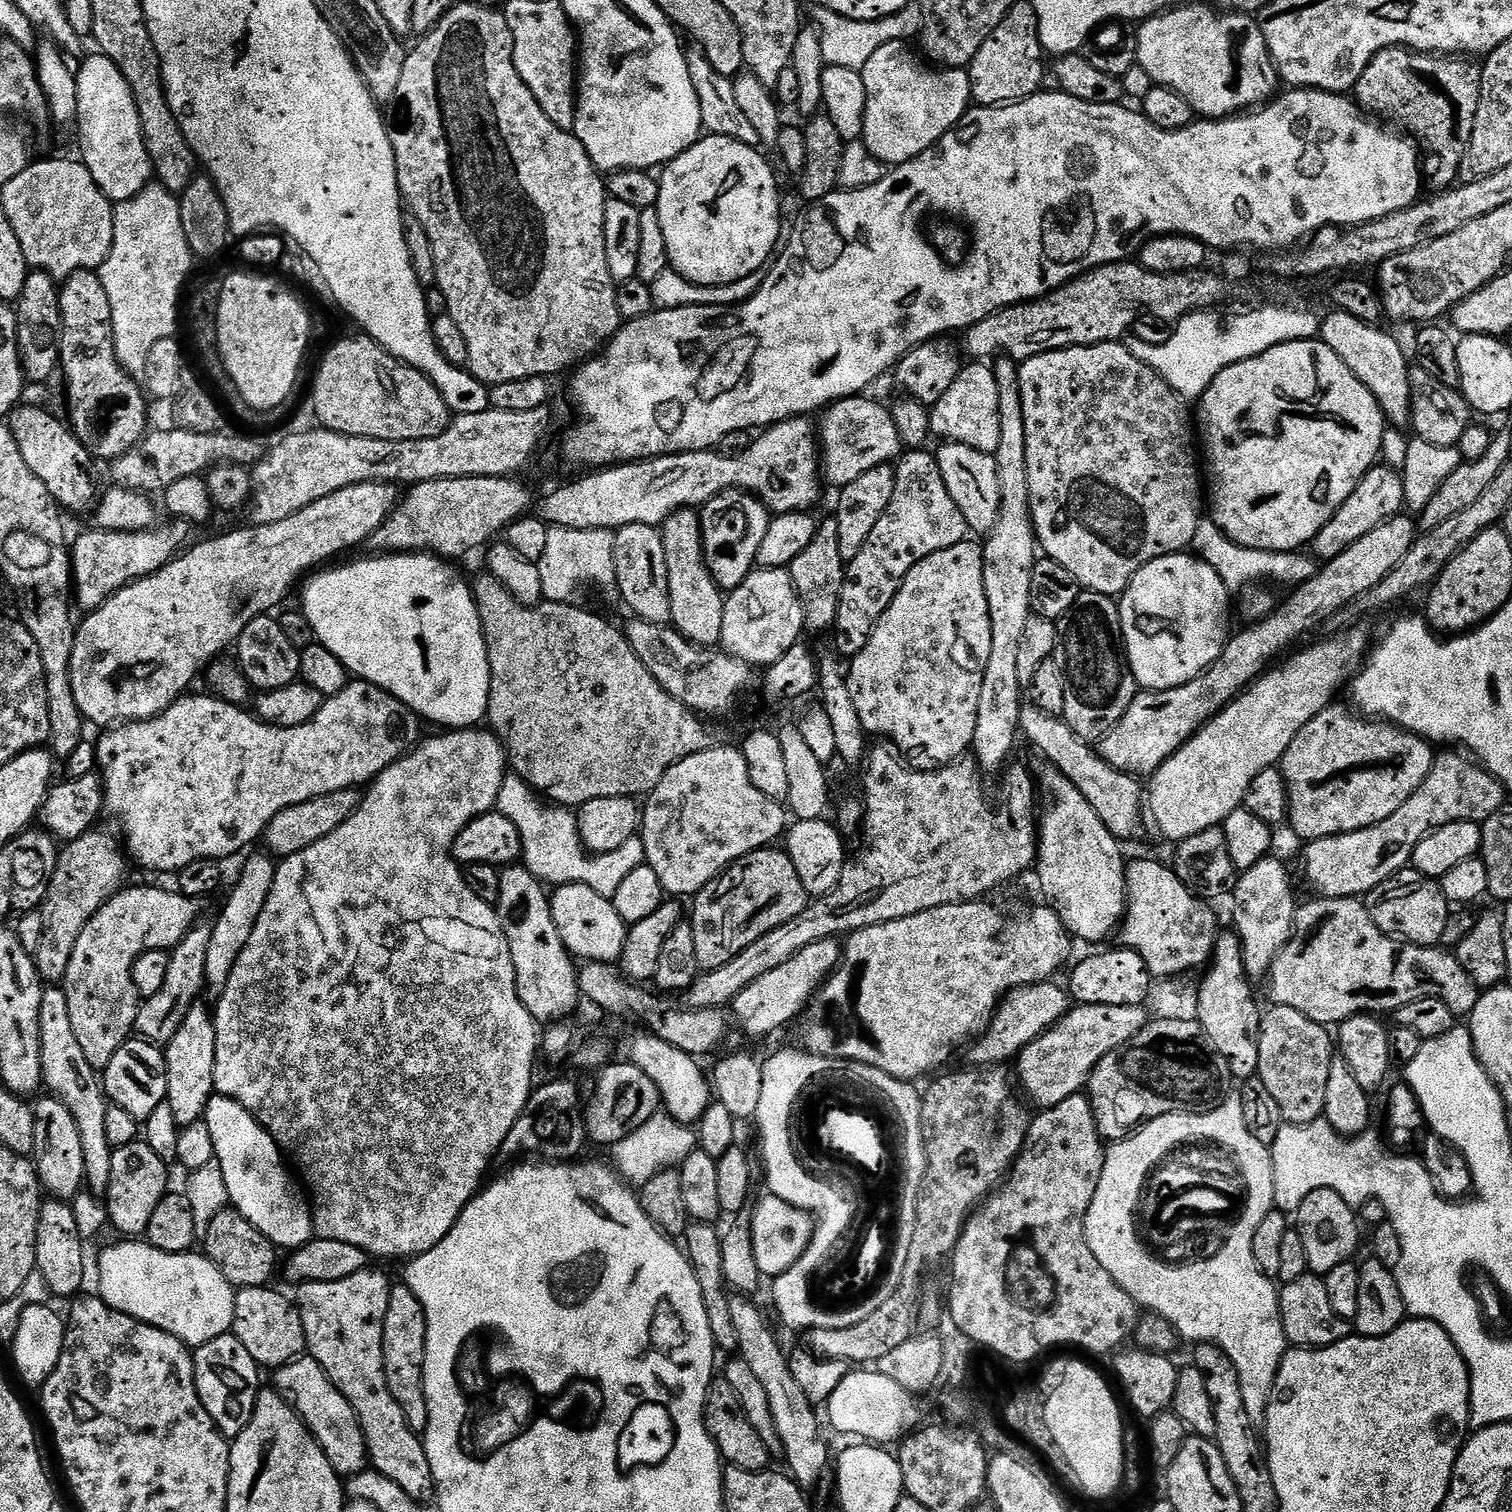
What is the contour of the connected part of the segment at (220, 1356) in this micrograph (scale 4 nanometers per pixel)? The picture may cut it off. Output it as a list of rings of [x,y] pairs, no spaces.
[[[231,1334],[205,1339],[200,1347],[195,1349],[194,1378],[196,1379],[196,1393],[210,1418],[225,1437],[235,1438],[245,1428],[252,1417],[252,1410],[256,1405],[256,1395],[261,1392],[261,1369],[250,1358],[246,1346],[238,1342],[238,1338]]]

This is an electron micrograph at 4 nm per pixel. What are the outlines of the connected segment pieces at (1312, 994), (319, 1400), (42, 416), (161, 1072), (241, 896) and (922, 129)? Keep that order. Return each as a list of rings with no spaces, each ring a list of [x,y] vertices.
[[[1339,896],[1333,900],[1327,898],[1312,898],[1309,904],[1301,903],[1296,909],[1296,922],[1292,939],[1288,941],[1288,945],[1278,954],[1278,958],[1273,962],[1272,968],[1267,974],[1266,983],[1268,983],[1268,996],[1273,1005],[1289,1007],[1298,1010],[1304,1014],[1306,1018],[1312,1019],[1318,1024],[1325,1026],[1338,1026],[1343,1020],[1349,1020],[1352,1016],[1361,1014],[1380,1014],[1383,1008],[1395,1010],[1406,1006],[1415,1000],[1422,998],[1438,998],[1442,1002],[1446,1002],[1446,1006],[1450,1006],[1450,1010],[1457,1018],[1467,1017],[1474,1010],[1474,1006],[1480,997],[1481,988],[1476,985],[1470,978],[1470,974],[1466,974],[1466,970],[1462,970],[1462,966],[1458,962],[1458,958],[1451,951],[1445,950],[1443,947],[1437,946],[1427,948],[1426,946],[1418,946],[1417,944],[1409,944],[1406,940],[1398,940],[1395,936],[1386,936],[1384,931],[1374,922],[1374,918],[1368,912],[1367,903],[1363,899],[1355,896]]]
[[[307,1354],[298,1356],[290,1363],[275,1369],[274,1376],[275,1391],[279,1392],[280,1397],[291,1408],[296,1409],[312,1437],[322,1446],[330,1466],[334,1466],[337,1474],[341,1478],[351,1478],[355,1472],[365,1471],[368,1464],[368,1447],[362,1426],[354,1414],[354,1406],[346,1402],[338,1386],[330,1382],[326,1370],[318,1366],[316,1359]]]
[[[27,402],[13,408],[6,417],[8,428],[14,436],[14,442],[18,442],[18,450],[26,466],[30,466],[30,470],[42,478],[46,490],[50,490],[61,509],[84,512],[89,507],[89,511],[98,500],[96,484],[88,473],[88,467],[94,464],[94,457],[71,427],[61,420],[54,413],[44,408],[35,408]]]
[[[125,1040],[124,1045],[114,1054],[114,1058],[110,1058],[110,1062],[102,1069],[102,1087],[105,1097],[111,1103],[122,1106],[126,1114],[133,1116],[138,1122],[148,1120],[150,1114],[154,1114],[154,1110],[158,1110],[158,1106],[168,1099],[163,1051],[148,1040]]]
[[[259,850],[240,868],[240,877],[228,896],[228,901],[220,908],[216,920],[211,921],[210,947],[206,950],[206,974],[204,982],[207,991],[219,998],[226,990],[226,982],[230,978],[230,970],[234,970],[234,962],[238,962],[238,954],[250,942],[250,934],[254,934],[254,926],[258,922],[258,914],[262,914],[262,906],[270,896],[270,886],[274,886],[277,861],[267,851]]]
[[[902,40],[886,42],[862,69],[862,82],[866,82],[862,139],[870,154],[886,166],[905,164],[928,148],[935,148],[973,103],[972,83],[965,69],[933,66],[916,57],[908,46]]]

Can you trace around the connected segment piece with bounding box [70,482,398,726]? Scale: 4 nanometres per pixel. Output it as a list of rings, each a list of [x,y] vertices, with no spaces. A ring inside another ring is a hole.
[[[362,482],[361,484],[355,484],[354,486],[346,486],[346,490],[334,490],[334,494],[330,494],[327,496],[327,498],[318,498],[318,502],[314,502],[310,506],[306,506],[306,510],[298,510],[298,514],[290,514],[290,518],[282,518],[282,522],[274,522],[273,524],[257,524],[255,526],[247,526],[248,528],[240,528],[237,530],[237,532],[232,532],[229,534],[229,536],[216,536],[213,538],[213,540],[204,540],[201,542],[201,544],[193,543],[191,547],[189,547],[187,550],[181,551],[179,555],[177,555],[175,560],[171,560],[168,565],[165,566],[162,570],[158,570],[154,574],[150,574],[146,578],[142,578],[141,580],[135,580],[133,584],[126,585],[125,588],[122,590],[118,590],[111,598],[108,599],[105,604],[101,608],[97,608],[95,612],[89,612],[87,615],[83,617],[84,621],[79,621],[78,627],[76,629],[76,637],[74,638],[74,652],[72,654],[72,657],[70,658],[70,686],[73,687],[73,694],[74,694],[74,702],[77,703],[77,708],[80,711],[81,716],[87,723],[90,725],[92,724],[104,724],[103,726],[112,726],[117,723],[117,721],[120,722],[131,722],[134,720],[148,720],[151,718],[151,716],[157,716],[159,712],[164,712],[165,709],[170,707],[174,701],[179,700],[181,696],[185,695],[189,691],[188,688],[192,684],[192,679],[195,678],[196,675],[201,672],[202,669],[209,665],[212,660],[214,660],[216,657],[219,657],[221,655],[220,652],[223,650],[224,647],[235,645],[236,641],[239,640],[240,635],[242,634],[242,630],[246,630],[246,626],[250,626],[250,622],[254,618],[258,618],[259,616],[271,613],[273,610],[271,608],[279,609],[281,605],[280,603],[283,602],[284,599],[287,598],[288,595],[292,592],[292,587],[295,586],[296,583],[299,585],[301,581],[305,579],[315,569],[317,566],[324,566],[327,565],[329,562],[335,561],[337,558],[335,556],[340,556],[343,554],[343,552],[348,552],[351,550],[351,548],[356,548],[361,544],[361,546],[367,545],[368,539],[372,537],[374,534],[374,530],[378,530],[378,526],[382,526],[382,522],[386,522],[386,518],[395,510],[398,503],[398,488],[395,484],[378,484],[376,482]],[[133,656],[134,659],[140,660],[152,660],[152,664],[131,664],[128,659]]]

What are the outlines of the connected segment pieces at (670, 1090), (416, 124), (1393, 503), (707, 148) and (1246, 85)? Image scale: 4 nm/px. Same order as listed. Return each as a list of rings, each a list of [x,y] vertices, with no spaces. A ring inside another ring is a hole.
[[[643,1031],[640,1032],[636,1033],[630,1040],[628,1046],[629,1056],[627,1056],[629,1063],[638,1066],[648,1078],[655,1082],[659,1088],[661,1103],[669,1115],[686,1125],[697,1123],[712,1102],[712,1088],[707,1075],[705,1072],[703,1074],[698,1066],[699,1061],[684,1051],[678,1050],[677,1047],[670,1046],[668,1042],[662,1042],[657,1036],[645,1034]]]
[[[458,2],[449,12],[447,12],[438,23],[436,23],[429,32],[423,33],[419,37],[420,40],[405,55],[404,65],[402,66],[402,78],[398,82],[398,90],[394,90],[394,98],[387,101],[386,104],[386,123],[388,126],[388,137],[390,138],[390,146],[394,150],[394,158],[396,159],[396,173],[398,174],[398,186],[400,187],[400,195],[403,203],[406,205],[407,211],[418,218],[418,222],[422,222],[422,230],[426,230],[426,234],[430,238],[430,250],[434,250],[434,266],[436,267],[436,287],[442,290],[442,294],[446,294],[446,306],[448,307],[446,315],[454,318],[454,322],[458,322],[458,330],[462,330],[462,338],[466,338],[466,354],[468,355],[467,371],[471,372],[474,379],[480,381],[485,386],[493,384],[501,384],[502,382],[518,382],[518,378],[534,378],[535,376],[546,376],[555,378],[559,372],[575,369],[586,360],[591,360],[607,345],[608,341],[616,335],[616,331],[620,329],[622,317],[618,314],[618,302],[616,301],[616,285],[610,278],[610,266],[606,266],[606,230],[604,223],[606,222],[606,202],[609,197],[606,195],[606,180],[602,175],[596,163],[590,158],[590,154],[586,154],[586,150],[582,146],[582,142],[571,131],[554,126],[554,122],[550,122],[550,118],[546,118],[542,106],[538,106],[538,102],[534,98],[534,94],[530,94],[530,90],[522,82],[522,78],[518,74],[518,70],[514,66],[514,58],[512,57],[512,35],[508,30],[508,23],[504,17],[503,11],[487,8],[484,4],[464,4]]]
[[[1374,466],[1362,478],[1362,482],[1358,482],[1354,494],[1350,494],[1350,498],[1346,498],[1346,502],[1342,502],[1342,506],[1336,511],[1334,518],[1330,522],[1326,522],[1326,526],[1322,526],[1322,530],[1318,530],[1318,534],[1310,545],[1311,555],[1320,562],[1338,558],[1338,554],[1342,554],[1342,550],[1350,550],[1350,546],[1354,546],[1354,542],[1358,542],[1358,538],[1366,538],[1366,534],[1370,534],[1386,521],[1393,520],[1395,516],[1401,515],[1405,508],[1401,473],[1397,469],[1387,466]]]
[[[708,134],[663,165],[658,176],[660,193],[655,208],[658,222],[662,222],[662,234],[666,234],[669,265],[682,278],[698,286],[726,286],[746,278],[770,257],[782,225],[780,188],[761,152],[759,147],[751,148],[734,138]]]
[[[1211,3],[1208,4],[1184,4],[1181,8],[1173,6],[1143,21],[1137,27],[1140,29],[1134,32],[1136,63],[1146,70],[1146,74],[1150,74],[1153,85],[1173,88],[1182,94],[1197,117],[1223,120],[1226,116],[1237,115],[1241,110],[1252,110],[1271,101],[1282,81],[1268,52],[1259,19],[1252,14],[1217,10]]]

